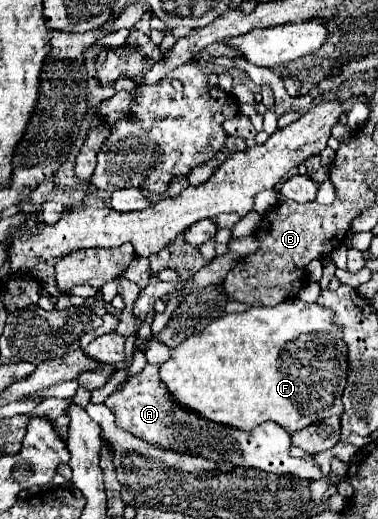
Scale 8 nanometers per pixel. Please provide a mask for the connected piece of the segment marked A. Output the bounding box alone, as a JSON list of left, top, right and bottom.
[107,363,321,479]

